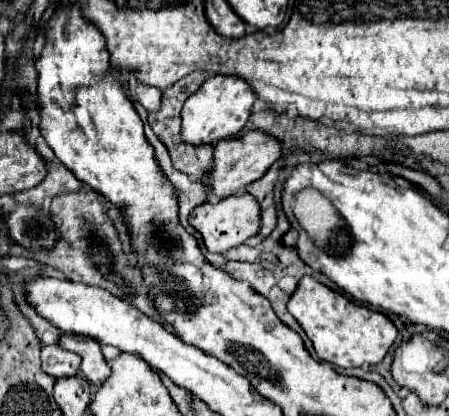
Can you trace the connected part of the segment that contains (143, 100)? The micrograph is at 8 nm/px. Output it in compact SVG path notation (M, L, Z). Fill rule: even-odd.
M130 78L128 84L130 84L130 96L132 96L136 102L140 102L148 112L156 112L156 110L160 108L160 94L162 94L160 88L144 86L144 84L140 84L136 78Z

